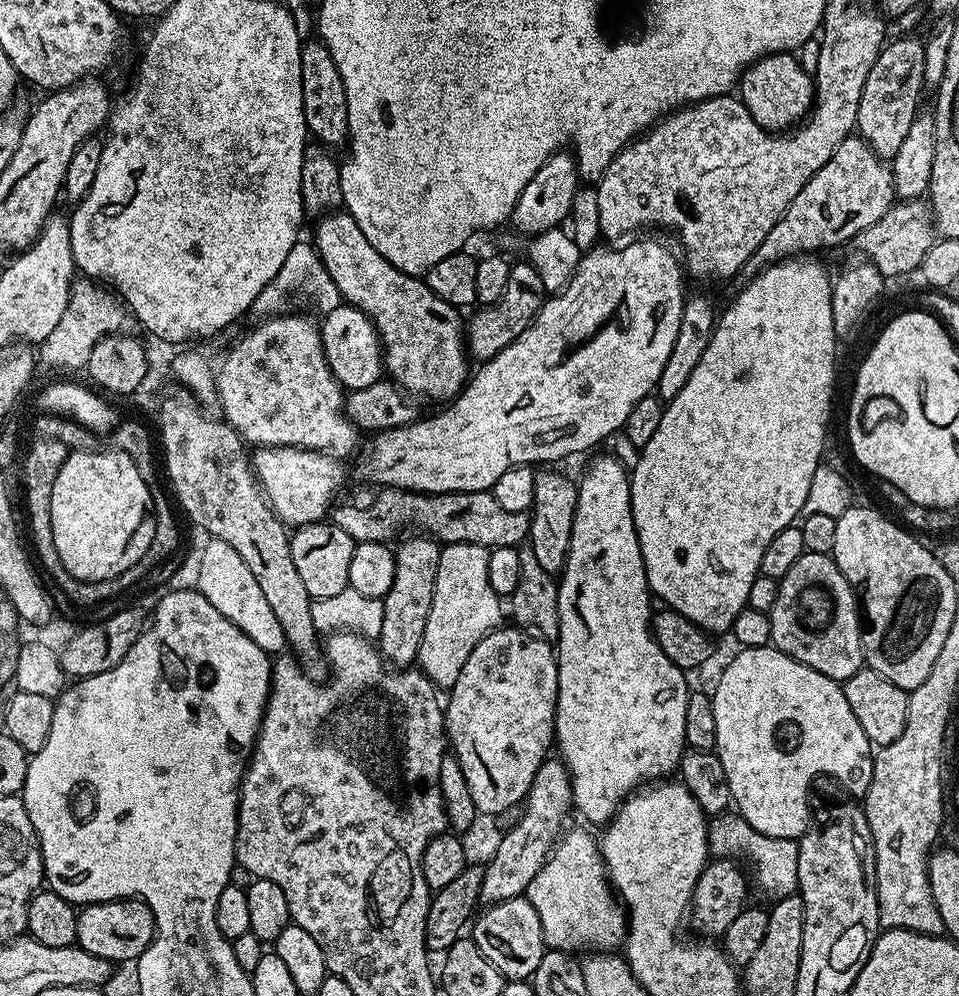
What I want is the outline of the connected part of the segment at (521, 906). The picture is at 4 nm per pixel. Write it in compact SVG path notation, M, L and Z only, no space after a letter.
M515 896L497 904L489 904L475 917L470 938L482 954L508 980L528 980L538 970L546 945L538 910L524 896Z

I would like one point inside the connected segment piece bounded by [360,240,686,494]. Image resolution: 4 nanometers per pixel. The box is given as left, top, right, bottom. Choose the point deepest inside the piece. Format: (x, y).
(594, 350)

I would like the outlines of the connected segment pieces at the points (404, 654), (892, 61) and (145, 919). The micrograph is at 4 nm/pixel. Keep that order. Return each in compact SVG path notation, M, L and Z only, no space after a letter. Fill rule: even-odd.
M412 534L404 539L394 548L394 582L383 598L384 613L378 639L380 655L396 670L415 665L420 655L422 634L426 634L426 618L430 618L430 602L434 594L434 578L441 549L437 541L423 534ZM408 538L409 540L404 540Z
M904 34L899 37L901 40L896 40L893 44L892 41L885 43L874 62L874 67L870 69L870 74L866 74L866 86L862 86L862 102L858 102L855 131L885 162L893 161L898 150L901 149L902 142L905 141L906 134L909 133L910 126L918 115L920 91L925 91L926 88L924 83L924 40L920 38L915 40L914 36Z
M135 898L85 904L79 909L76 921L78 922L76 944L79 948L98 958L106 958L113 962L139 960L140 955L146 951L153 936L156 935L156 923L150 906Z

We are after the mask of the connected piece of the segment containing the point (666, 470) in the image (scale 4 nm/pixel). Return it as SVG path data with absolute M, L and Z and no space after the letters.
M791 258L770 265L744 284L745 288L733 298L732 305L724 313L719 313L701 361L698 366L694 366L686 386L678 390L675 398L667 401L658 431L654 438L650 438L650 442L646 442L644 448L639 449L637 456L640 457L636 465L630 468L632 517L649 589L655 595L657 592L667 607L673 608L709 634L727 633L734 618L738 618L740 611L748 607L750 582L754 582L759 573L762 553L766 546L770 546L778 530L793 527L794 521L803 513L806 494L810 494L810 478L814 478L814 470L822 462L823 456L820 455L824 452L824 435L828 432L828 415L832 412L832 383L836 380L838 337L832 317L832 280L815 272L815 266L807 264L804 258Z

